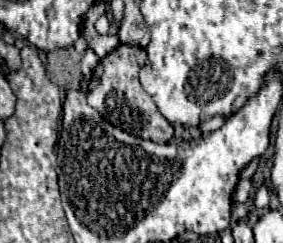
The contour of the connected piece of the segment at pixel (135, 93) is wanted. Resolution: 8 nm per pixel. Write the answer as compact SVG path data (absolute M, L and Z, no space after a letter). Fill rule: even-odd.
M118 45L112 53L108 53L98 67L92 73L86 101L90 107L94 107L102 119L112 123L114 127L136 135L140 139L150 139L154 143L168 143L172 139L172 125L160 115L148 93L140 87L140 81L136 79L140 65L146 63L146 51L142 47L130 47L130 45Z

